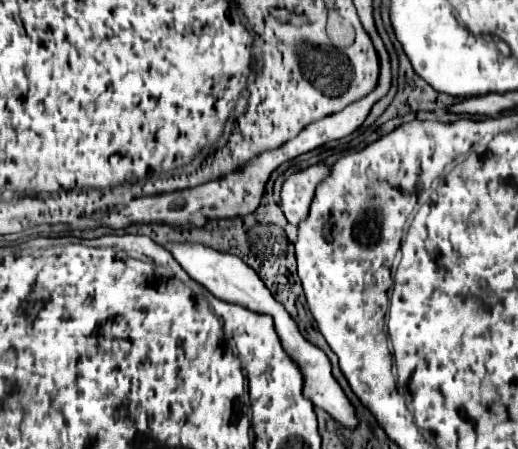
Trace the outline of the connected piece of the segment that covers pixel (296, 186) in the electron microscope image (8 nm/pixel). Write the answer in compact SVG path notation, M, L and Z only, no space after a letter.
M312 165L284 179L280 189L280 201L282 201L280 207L292 225L298 225L308 215L314 189L326 175L328 175L326 165Z

